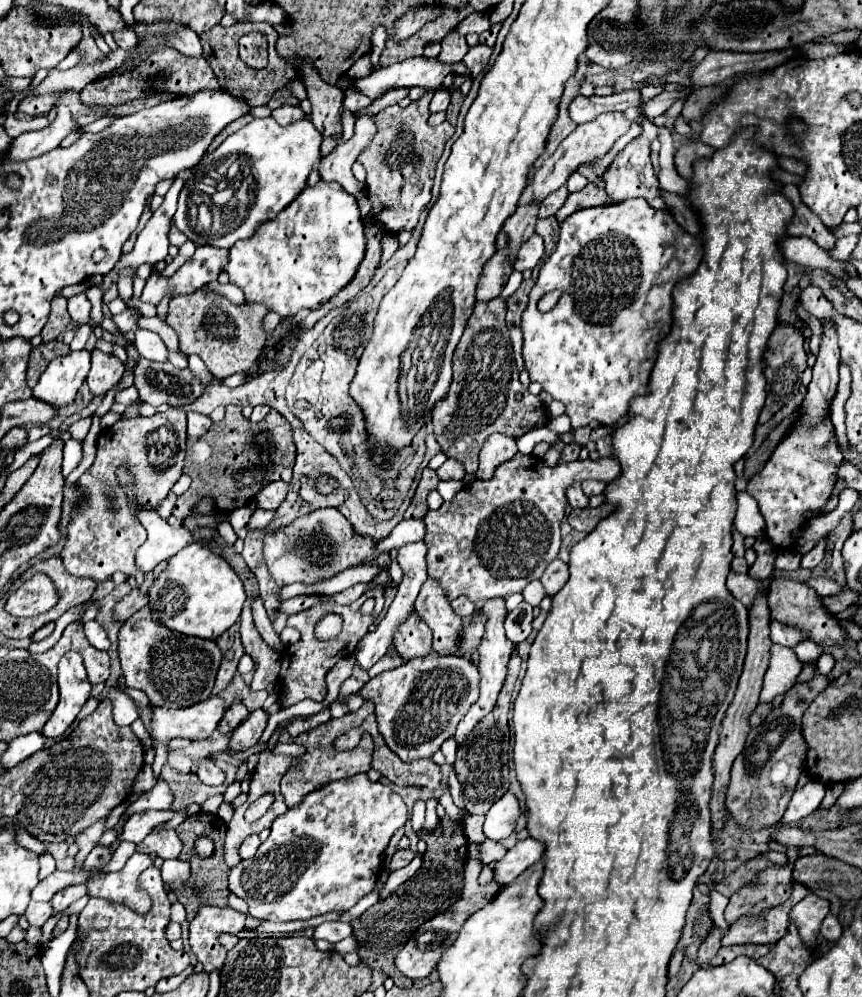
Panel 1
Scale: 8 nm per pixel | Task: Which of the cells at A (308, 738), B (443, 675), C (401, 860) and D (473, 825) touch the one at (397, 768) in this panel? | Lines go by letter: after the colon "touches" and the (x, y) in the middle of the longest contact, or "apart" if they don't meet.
A: touches (373, 746)
B: touches (390, 748)
C: apart
D: apart

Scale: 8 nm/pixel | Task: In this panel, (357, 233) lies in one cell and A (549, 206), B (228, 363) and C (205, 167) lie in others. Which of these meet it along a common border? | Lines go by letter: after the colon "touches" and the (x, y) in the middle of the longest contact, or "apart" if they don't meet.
A: apart
B: touches (259, 304)
C: touches (271, 219)

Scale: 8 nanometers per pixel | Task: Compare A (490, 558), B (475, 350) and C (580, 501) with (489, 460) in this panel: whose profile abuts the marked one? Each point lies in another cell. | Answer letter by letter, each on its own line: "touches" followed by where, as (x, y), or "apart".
A: touches (496, 468)
B: touches (484, 442)
C: apart

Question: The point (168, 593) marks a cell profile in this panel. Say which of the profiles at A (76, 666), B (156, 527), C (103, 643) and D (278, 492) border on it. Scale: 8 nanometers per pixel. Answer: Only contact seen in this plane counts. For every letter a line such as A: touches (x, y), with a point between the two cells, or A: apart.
A: apart
B: touches (181, 549)
C: apart
D: apart

